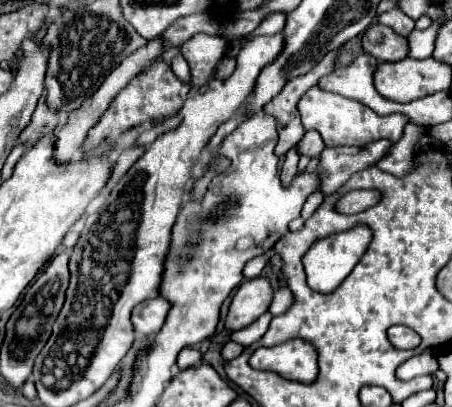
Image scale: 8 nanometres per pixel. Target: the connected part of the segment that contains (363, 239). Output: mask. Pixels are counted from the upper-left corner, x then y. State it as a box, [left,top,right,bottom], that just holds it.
[303,224,371,294]

